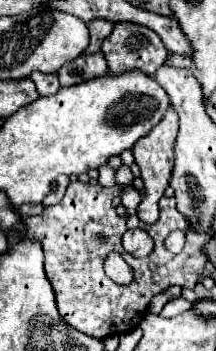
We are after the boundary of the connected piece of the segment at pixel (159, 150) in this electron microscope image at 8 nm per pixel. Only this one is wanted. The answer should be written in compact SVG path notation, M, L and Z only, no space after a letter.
M169 106L165 118L149 134L145 134L141 138L141 142L135 142L135 146L133 146L135 164L139 166L141 178L145 182L145 198L141 200L141 206L139 206L139 218L143 222L153 224L159 218L159 206L157 206L157 202L165 194L165 188L169 186L169 178L171 178L171 172L173 172L173 146L175 146L177 130L179 130L179 116Z

